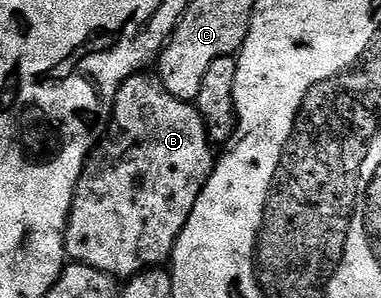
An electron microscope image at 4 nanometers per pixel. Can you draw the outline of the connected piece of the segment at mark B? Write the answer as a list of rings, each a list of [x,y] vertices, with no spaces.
[[[146,75],[129,76],[120,86],[120,90],[116,94],[114,112],[111,114],[109,125],[105,129],[105,132],[107,131],[106,137],[103,140],[101,137],[93,145],[91,154],[86,160],[86,169],[82,171],[82,177],[74,195],[74,205],[70,211],[70,221],[66,224],[67,257],[71,261],[99,268],[100,271],[107,272],[109,276],[115,278],[129,278],[137,274],[137,272],[145,272],[147,268],[165,265],[173,257],[176,242],[192,214],[192,206],[196,206],[196,198],[200,198],[208,178],[214,173],[216,163],[215,145],[211,141],[209,132],[206,131],[206,123],[198,112],[197,107],[189,100],[181,100],[173,96],[157,75]]]

